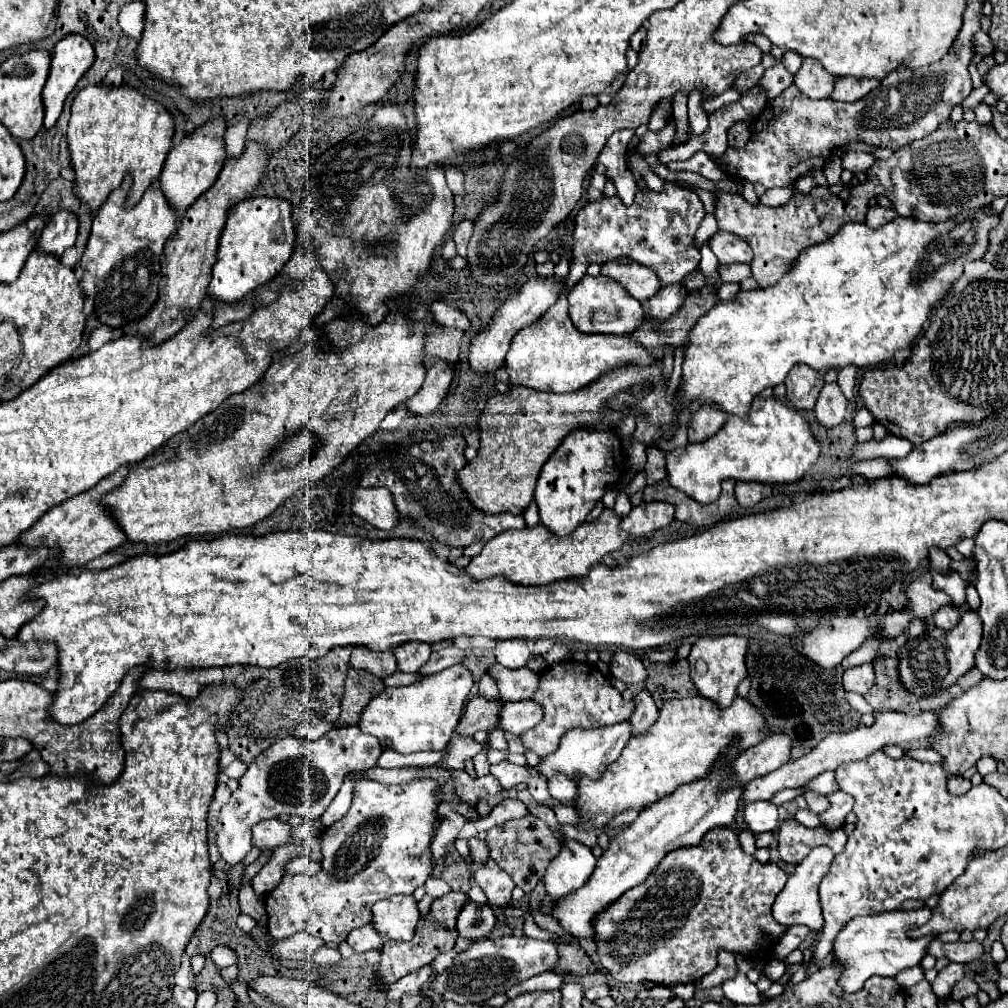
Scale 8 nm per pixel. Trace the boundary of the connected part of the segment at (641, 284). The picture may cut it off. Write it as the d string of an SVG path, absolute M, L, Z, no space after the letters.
M627 257L611 259L611 261L603 263L601 273L615 279L617 283L621 283L637 301L645 301L661 289L659 279L651 269L643 267L641 263L631 261Z

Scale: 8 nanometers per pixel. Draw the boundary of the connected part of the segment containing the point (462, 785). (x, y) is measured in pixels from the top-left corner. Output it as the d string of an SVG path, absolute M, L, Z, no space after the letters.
M453 769L451 771L451 779L453 779L455 787L457 787L459 797L463 801L467 801L469 805L477 805L477 799L483 797L483 795L495 795L495 793L501 793L503 791L501 783L493 775L471 779L465 771Z

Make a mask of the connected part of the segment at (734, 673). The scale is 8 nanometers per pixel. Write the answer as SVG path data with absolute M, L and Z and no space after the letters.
M726 635L717 638L701 637L687 657L691 667L691 681L701 697L715 701L721 709L729 707L729 703L737 697L737 685L747 677L745 667L745 653L747 653L747 641L736 635Z

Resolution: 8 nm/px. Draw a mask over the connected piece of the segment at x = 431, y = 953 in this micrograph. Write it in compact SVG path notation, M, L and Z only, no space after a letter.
M451 891L439 899L435 899L431 903L431 909L425 917L419 919L417 923L417 929L415 929L415 937L405 943L405 941L387 941L381 949L381 961L377 965L377 981L381 985L393 985L397 983L401 977L405 977L407 973L423 967L423 965L429 965L437 955L441 953L447 953L453 949L455 945L455 939L457 939L457 929L455 929L455 921L457 921L457 913L461 911L463 903L467 901L467 895L461 893L461 891Z

